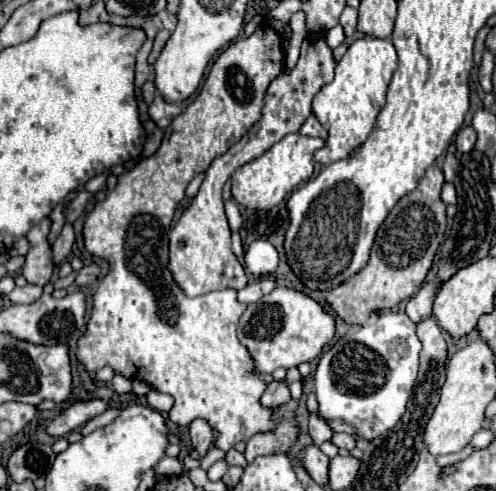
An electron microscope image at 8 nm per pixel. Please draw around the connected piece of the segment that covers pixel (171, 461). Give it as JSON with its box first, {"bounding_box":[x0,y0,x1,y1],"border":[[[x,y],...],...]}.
{"bounding_box":[157,458,181,474],"border":[[[163,458],[157,468],[157,472],[165,472],[165,474],[179,474],[181,472],[181,462],[177,458]]]}

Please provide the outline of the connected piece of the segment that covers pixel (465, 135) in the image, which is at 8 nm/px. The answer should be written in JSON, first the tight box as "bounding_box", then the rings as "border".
{"bounding_box":[455,126,477,152],"border":[[[465,126],[457,132],[455,136],[455,146],[459,152],[471,152],[473,146],[475,146],[475,140],[477,140],[477,132],[473,130],[473,126]]]}

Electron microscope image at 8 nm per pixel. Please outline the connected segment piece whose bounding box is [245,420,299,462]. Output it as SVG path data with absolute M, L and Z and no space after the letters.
M291 420L289 422L279 422L275 432L267 432L267 434L255 434L249 442L247 442L247 450L245 450L245 458L247 462L255 460L257 456L267 456L267 454L275 454L275 452L289 452L293 442L297 440L297 426Z

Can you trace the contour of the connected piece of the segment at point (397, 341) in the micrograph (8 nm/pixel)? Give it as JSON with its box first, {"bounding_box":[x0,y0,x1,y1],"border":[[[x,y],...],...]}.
{"bounding_box":[315,312,421,440],"border":[[[385,312],[375,324],[365,324],[339,338],[321,356],[315,370],[321,416],[355,424],[359,438],[367,440],[391,430],[403,416],[417,378],[421,342],[415,328],[405,312]]]}

